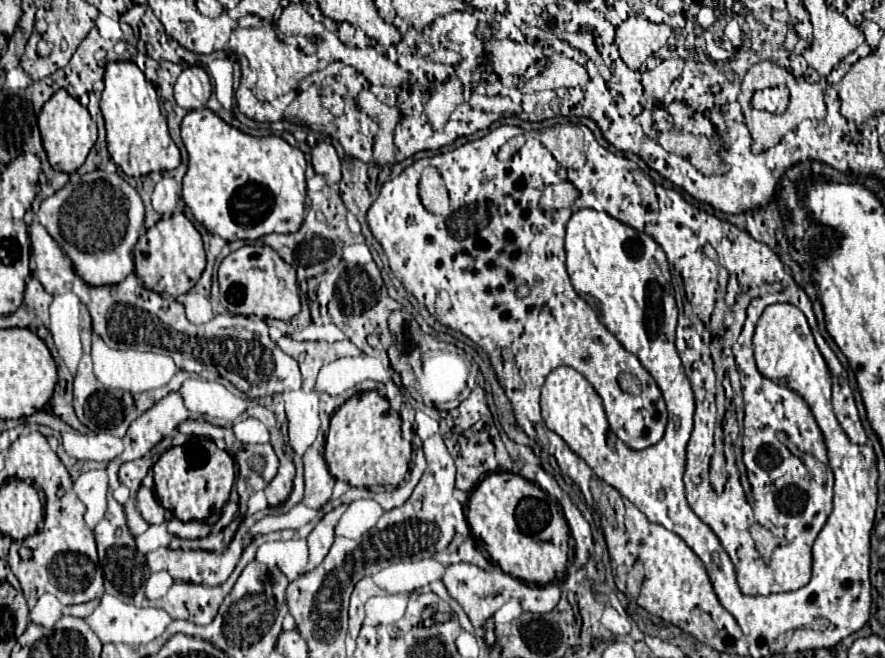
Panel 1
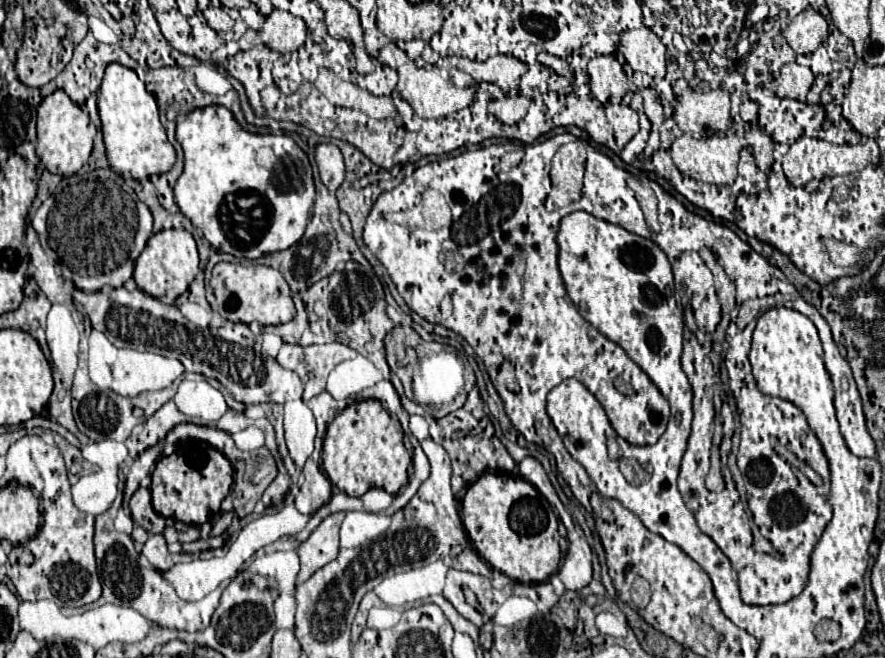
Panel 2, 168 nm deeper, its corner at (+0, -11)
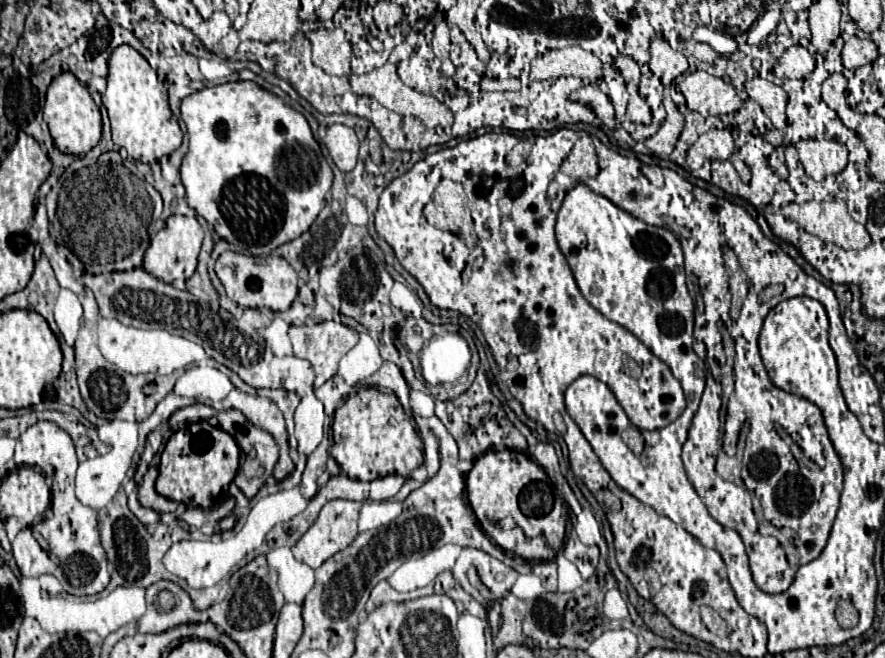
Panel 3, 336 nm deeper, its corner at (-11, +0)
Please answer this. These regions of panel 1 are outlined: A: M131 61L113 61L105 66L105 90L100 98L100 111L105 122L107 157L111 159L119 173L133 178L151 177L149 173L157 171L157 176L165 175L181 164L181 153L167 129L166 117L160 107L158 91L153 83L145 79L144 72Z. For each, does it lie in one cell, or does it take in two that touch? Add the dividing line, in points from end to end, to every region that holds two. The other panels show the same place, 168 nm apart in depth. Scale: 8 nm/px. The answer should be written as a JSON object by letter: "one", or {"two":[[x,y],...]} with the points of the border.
{"A":"one"}

